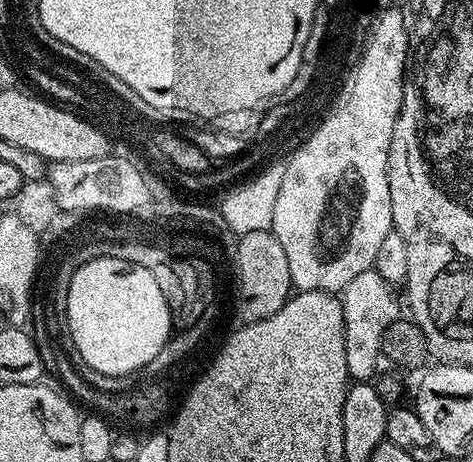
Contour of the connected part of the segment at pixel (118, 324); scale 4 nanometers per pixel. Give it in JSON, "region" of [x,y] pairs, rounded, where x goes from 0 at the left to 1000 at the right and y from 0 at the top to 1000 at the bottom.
{"region":[[[233,554],[197,558],[154,593],[142,684],[163,764],[197,801],[226,814],[275,814],[292,797],[309,799],[366,725],[357,662],[323,593]]]}

